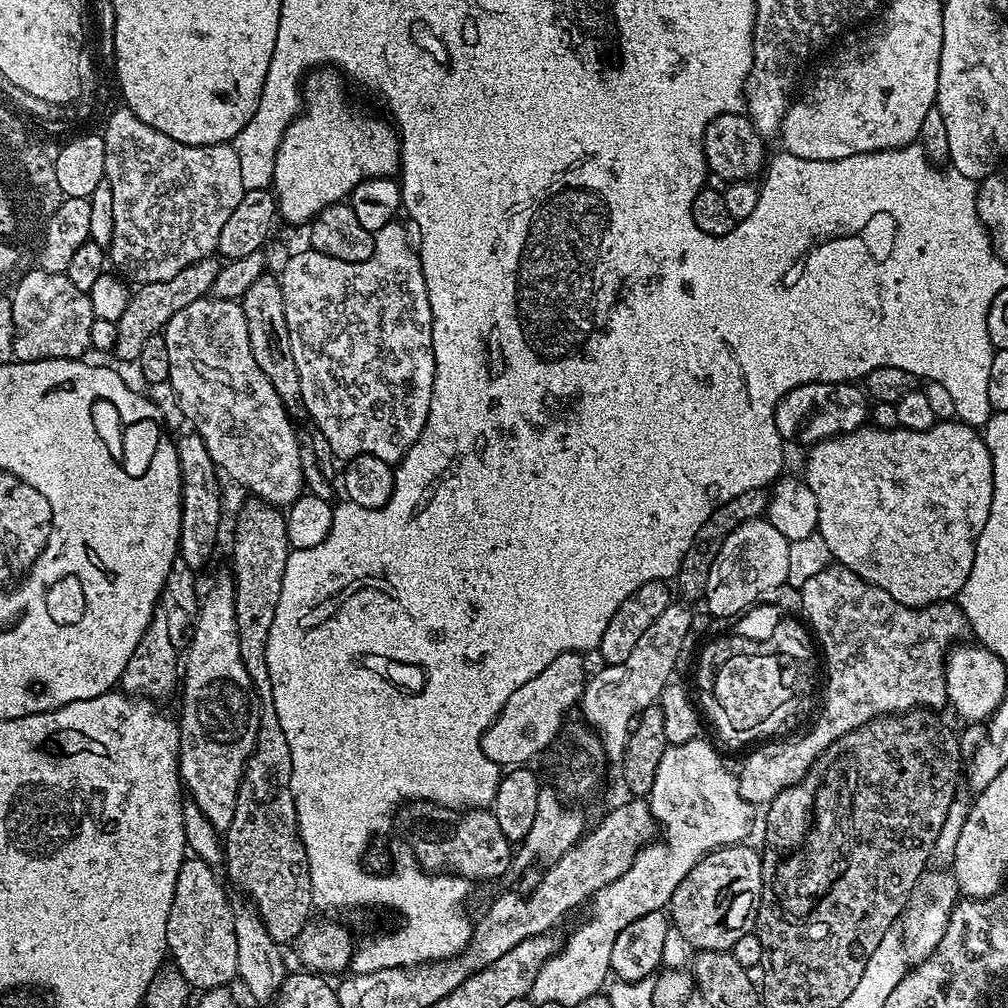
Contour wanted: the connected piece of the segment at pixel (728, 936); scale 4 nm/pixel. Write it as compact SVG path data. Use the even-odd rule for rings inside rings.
M738 843L728 845L725 848L718 848L709 852L699 860L694 869L682 878L674 894L671 895L671 902L668 907L668 916L679 934L692 946L695 951L701 952L728 952L742 938L751 933L757 906L760 904L761 866L763 857L761 853L750 847L750 844Z

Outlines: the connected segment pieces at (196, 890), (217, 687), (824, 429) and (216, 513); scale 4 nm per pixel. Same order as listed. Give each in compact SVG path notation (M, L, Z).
M187 857L179 868L178 882L171 902L170 915L166 924L166 940L173 965L186 978L189 987L200 992L212 988L225 987L237 975L238 946L237 934L234 933L233 914L235 909L230 902L215 874L216 870L205 860Z
M228 574L214 581L205 596L203 593L194 638L186 649L188 661L185 659L182 664L184 705L178 716L180 779L191 803L202 810L206 822L221 834L234 822L234 802L238 802L238 786L254 750L254 738L258 738L260 717L260 701L238 650L235 597L236 581Z
M812 381L788 391L779 400L775 410L775 424L778 426L780 436L786 442L794 440L800 444L805 444L805 446L811 446L820 443L821 440L856 431L865 425L869 414L870 402L867 393L859 385L850 382Z
M189 432L177 439L176 453L179 460L180 493L182 494L182 526L179 534L178 558L195 572L207 564L211 558L222 524L222 492L219 471L202 438Z

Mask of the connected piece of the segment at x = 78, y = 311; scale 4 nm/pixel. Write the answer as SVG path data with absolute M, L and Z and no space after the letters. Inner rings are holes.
M40 267L33 273L23 273L20 278L10 293L13 357L17 361L81 359L83 352L92 348L90 328L94 317L88 293L78 290L65 273L50 274Z

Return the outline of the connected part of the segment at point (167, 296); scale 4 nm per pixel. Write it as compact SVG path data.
M215 255L203 256L198 263L186 266L186 270L178 270L178 274L174 274L174 278L139 285L129 295L128 305L122 318L115 321L117 342L114 347L114 355L116 354L120 360L136 362L142 352L142 346L154 335L163 333L170 318L174 318L174 314L178 314L178 310L190 306L190 302L205 299L213 291L215 279L218 278L221 267L221 261Z

